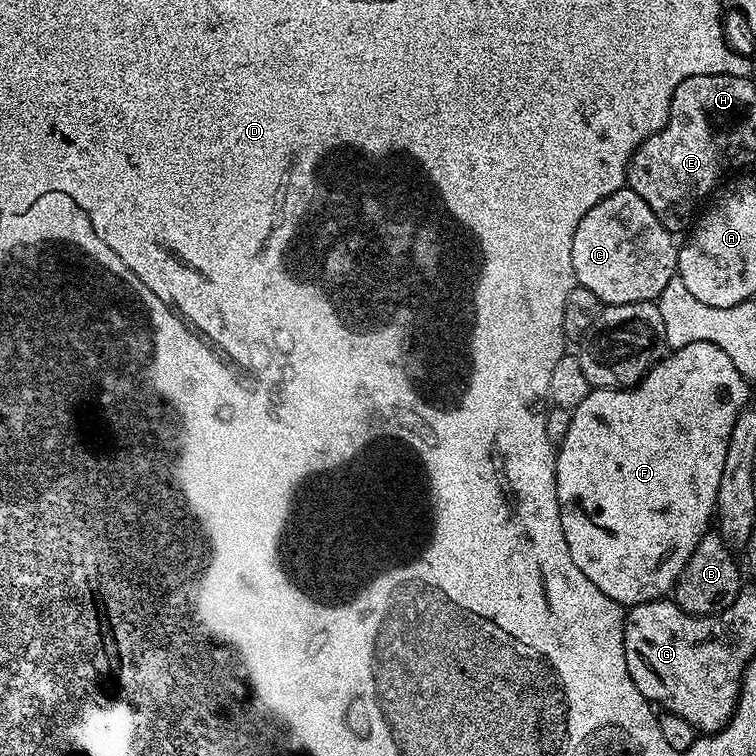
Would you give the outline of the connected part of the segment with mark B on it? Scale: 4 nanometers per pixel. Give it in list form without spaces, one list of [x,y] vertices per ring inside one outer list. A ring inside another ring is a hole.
[[[710,530],[698,542],[694,554],[690,554],[690,558],[686,562],[682,574],[676,579],[676,586],[674,589],[675,604],[684,612],[689,612],[692,616],[714,616],[723,614],[723,612],[738,598],[738,594],[742,590],[742,583],[740,584],[740,572],[742,576],[742,568],[738,563],[737,557],[735,560],[732,556],[735,555],[733,549],[729,548],[728,543],[726,543],[715,531]]]

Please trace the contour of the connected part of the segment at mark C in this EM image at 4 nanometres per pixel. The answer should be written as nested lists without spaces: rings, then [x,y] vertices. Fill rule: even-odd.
[[[625,186],[598,200],[585,217],[577,220],[570,262],[576,284],[593,291],[601,305],[626,305],[630,302],[657,301],[667,283],[677,277],[678,256],[679,243],[673,233],[662,226],[654,210],[632,188]]]

